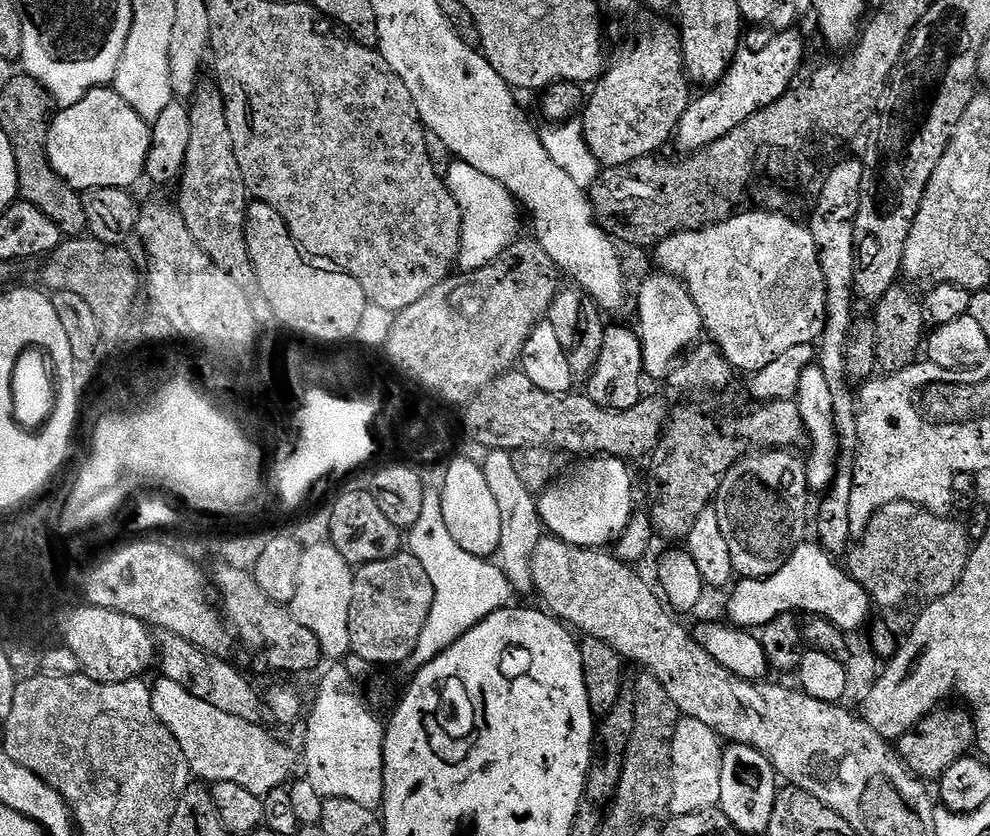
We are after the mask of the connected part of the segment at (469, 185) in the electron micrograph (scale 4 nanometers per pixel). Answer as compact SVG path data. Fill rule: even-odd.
M456 160L446 171L446 183L450 194L454 194L454 202L462 210L462 242L460 243L459 267L465 273L478 270L482 266L492 264L511 244L521 239L520 216L522 208L516 197L509 194L506 186L494 182L494 178L474 170L464 160Z

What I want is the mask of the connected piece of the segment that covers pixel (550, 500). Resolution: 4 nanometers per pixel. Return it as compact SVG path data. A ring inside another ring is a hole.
M612 456L587 457L576 464L565 473L563 471L557 475L551 486L539 495L537 504L540 518L545 529L556 539L578 545L579 548L602 548L608 545L606 543L613 543L620 538L634 515L634 490L629 465Z

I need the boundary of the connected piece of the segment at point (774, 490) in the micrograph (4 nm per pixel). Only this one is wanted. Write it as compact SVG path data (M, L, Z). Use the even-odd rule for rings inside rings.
M765 450L753 452L736 463L722 478L716 492L714 507L718 522L722 526L722 535L730 546L732 570L737 577L749 580L764 580L772 576L792 555L796 545L804 536L804 478L805 461L796 457L792 450Z

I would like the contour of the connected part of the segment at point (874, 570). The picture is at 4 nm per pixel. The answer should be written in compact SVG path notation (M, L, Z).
M905 500L890 502L886 506L882 506L870 518L870 522L863 525L862 531L864 531L864 537L862 537L860 541L857 539L855 543L847 549L846 557L848 556L848 564L846 563L846 571L848 575L851 576L853 580L858 581L862 587L868 591L869 597L871 597L875 603L877 600L877 602L884 608L900 608L907 602L907 600L912 600L915 596L925 596L925 601L931 602L938 598L942 598L946 594L950 594L950 590L954 590L954 586L958 586L959 579L962 578L963 571L966 570L970 551L970 541L968 539L968 531L965 528L965 525L961 523L959 519L958 521L951 520L950 517L951 515L931 512L930 510L926 510L920 504L906 502Z

